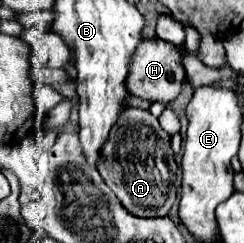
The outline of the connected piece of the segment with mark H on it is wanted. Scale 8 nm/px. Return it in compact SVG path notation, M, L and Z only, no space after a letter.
M161 38L143 40L135 52L135 60L131 60L131 76L127 76L127 88L131 96L139 96L143 100L161 102L161 104L171 104L181 94L181 86L185 80L183 54L187 54L185 48L169 44L167 40Z

